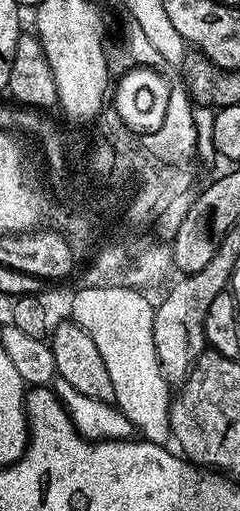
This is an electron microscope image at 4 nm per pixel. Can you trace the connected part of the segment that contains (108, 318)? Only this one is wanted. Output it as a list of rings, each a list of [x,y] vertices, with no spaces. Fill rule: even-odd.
[[[97,288],[97,289],[79,289],[74,292],[75,296],[71,299],[71,315],[70,318],[77,325],[81,325],[81,329],[85,329],[85,333],[89,333],[89,337],[93,337],[93,342],[96,343],[97,349],[101,352],[101,361],[105,361],[105,369],[109,372],[109,377],[113,381],[113,393],[115,394],[114,405],[119,408],[121,414],[132,422],[134,430],[138,432],[144,439],[148,439],[151,443],[156,443],[162,447],[167,447],[172,442],[171,437],[171,400],[173,398],[172,392],[169,388],[169,382],[164,378],[161,365],[158,363],[157,348],[153,343],[153,323],[156,310],[156,304],[150,303],[146,299],[142,290],[135,290],[133,288]]]

